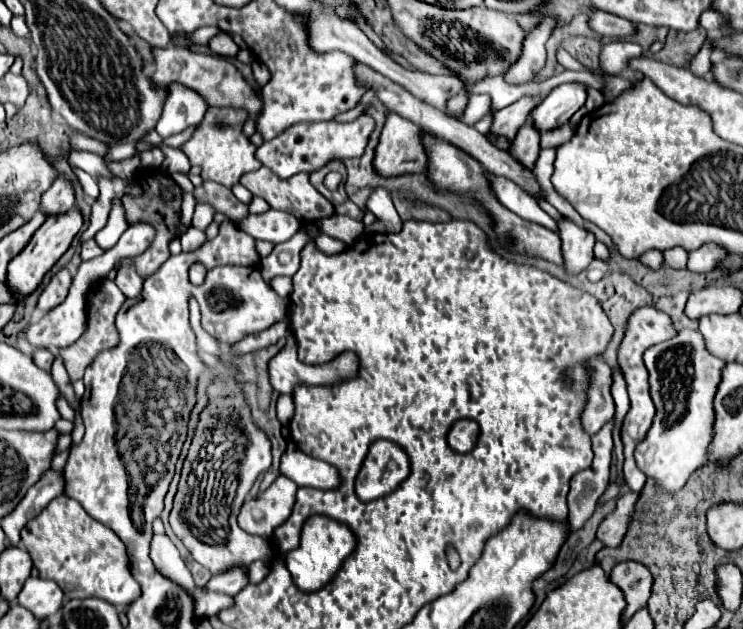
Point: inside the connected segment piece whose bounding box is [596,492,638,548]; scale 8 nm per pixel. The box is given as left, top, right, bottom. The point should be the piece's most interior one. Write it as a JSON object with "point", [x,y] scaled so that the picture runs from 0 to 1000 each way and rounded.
{"point":[825,838]}

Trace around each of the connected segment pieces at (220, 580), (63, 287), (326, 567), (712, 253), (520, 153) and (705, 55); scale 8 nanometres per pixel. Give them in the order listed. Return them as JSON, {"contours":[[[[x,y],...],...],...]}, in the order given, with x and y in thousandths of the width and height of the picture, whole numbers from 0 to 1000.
{"contours":[[[[307,906],[296,916],[285,916],[283,925],[277,928],[277,938],[288,938],[288,941],[315,941],[320,944],[326,938],[326,932],[334,928],[334,916],[331,906]]],[[[83,426],[78,436],[70,439],[65,455],[57,461],[48,490],[57,496],[65,496],[65,493],[75,490],[78,483],[83,483],[89,467],[92,467],[94,452],[97,452],[97,432],[92,426]]],[[[420,817],[406,839],[404,868],[390,876],[384,886],[385,903],[404,938],[425,941],[450,919],[450,913],[458,906],[460,893],[476,878],[476,871],[479,871],[479,852],[466,833],[444,820]]],[[[956,388],[945,391],[939,401],[926,401],[926,429],[937,436],[950,436],[961,426],[966,410],[974,410],[974,397]]],[[[713,191],[700,203],[700,210],[694,213],[694,219],[686,226],[686,245],[705,264],[711,264],[713,270],[719,267],[721,254],[724,254],[724,242],[727,242],[727,213],[724,207],[716,203]]],[[[950,60],[948,73],[945,73],[929,102],[929,110],[935,119],[946,122],[953,113],[956,113],[958,81],[958,67],[954,60]]]]}

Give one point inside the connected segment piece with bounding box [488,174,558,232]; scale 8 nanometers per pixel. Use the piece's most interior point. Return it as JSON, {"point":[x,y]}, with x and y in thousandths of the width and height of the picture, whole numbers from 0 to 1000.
{"point":[686,310]}

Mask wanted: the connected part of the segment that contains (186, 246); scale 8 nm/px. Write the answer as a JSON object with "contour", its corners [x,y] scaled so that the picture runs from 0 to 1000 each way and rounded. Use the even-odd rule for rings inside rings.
{"contour":[[[253,362],[253,369],[242,375],[242,385],[245,385],[248,401],[258,401],[258,397],[269,394],[277,385],[277,372],[266,362]]]}

